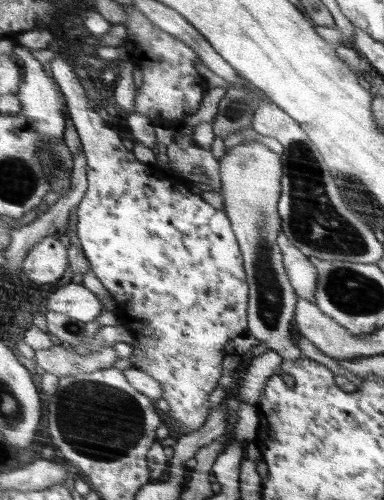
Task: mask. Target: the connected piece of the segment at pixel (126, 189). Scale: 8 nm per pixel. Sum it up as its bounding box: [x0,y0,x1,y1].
[51,53,248,435]

